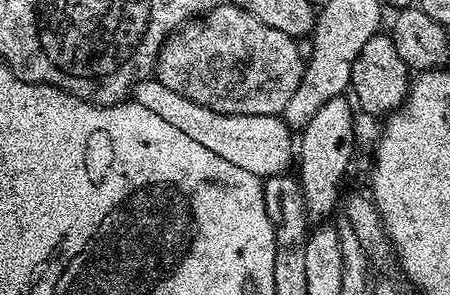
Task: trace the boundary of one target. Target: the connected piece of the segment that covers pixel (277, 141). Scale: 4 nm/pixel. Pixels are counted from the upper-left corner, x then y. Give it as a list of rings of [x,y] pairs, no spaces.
[[[155,77],[137,83],[132,88],[131,98],[138,105],[146,105],[146,109],[162,117],[162,121],[170,121],[174,129],[182,129],[186,137],[198,141],[198,145],[210,149],[210,153],[222,157],[222,161],[230,161],[230,165],[238,165],[238,169],[254,173],[261,181],[269,175],[285,174],[291,163],[293,166],[294,131],[280,115],[218,113],[214,109],[206,109],[206,105],[198,105],[198,101],[190,101],[190,97],[182,97],[182,93],[174,93],[174,89],[162,85],[162,81]]]

